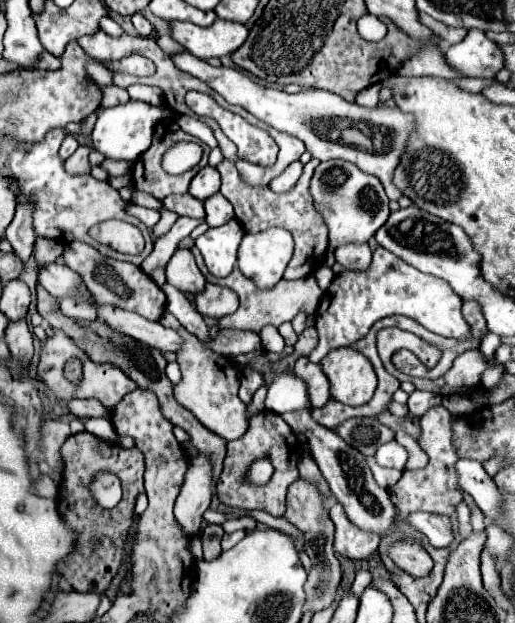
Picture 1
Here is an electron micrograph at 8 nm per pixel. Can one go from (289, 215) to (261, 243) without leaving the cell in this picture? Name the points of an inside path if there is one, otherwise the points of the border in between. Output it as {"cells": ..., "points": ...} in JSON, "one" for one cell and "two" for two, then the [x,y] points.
{"cells":"two","points":[[246,233],[257,234],[273,227],[283,228],[291,233],[294,239],[294,253],[292,261],[287,265],[284,278]]}

